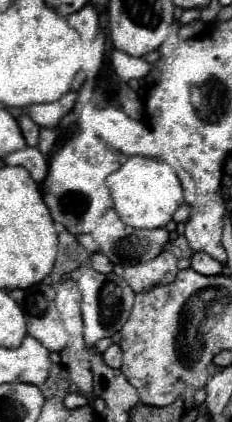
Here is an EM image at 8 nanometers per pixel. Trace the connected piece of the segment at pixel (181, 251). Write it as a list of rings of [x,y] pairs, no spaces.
[[[179,235],[173,243],[169,243],[169,249],[175,257],[191,257],[193,255],[193,251],[191,251],[191,247],[183,235]]]

